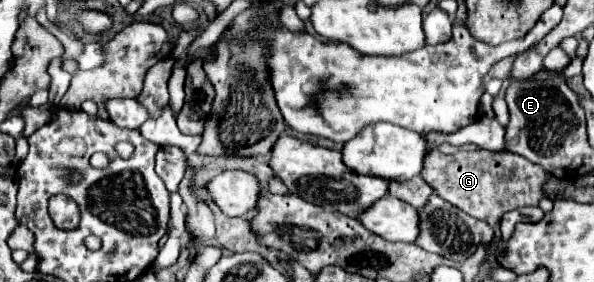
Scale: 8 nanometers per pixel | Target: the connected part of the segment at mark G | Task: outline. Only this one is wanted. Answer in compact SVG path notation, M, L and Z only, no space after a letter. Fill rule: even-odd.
M434 148L426 152L424 168L420 174L440 198L492 226L498 224L504 212L510 212L520 206L538 206L538 200L544 198L542 184L548 178L548 174L540 166L534 166L526 158L506 150L504 152L460 150L452 156L446 156Z

